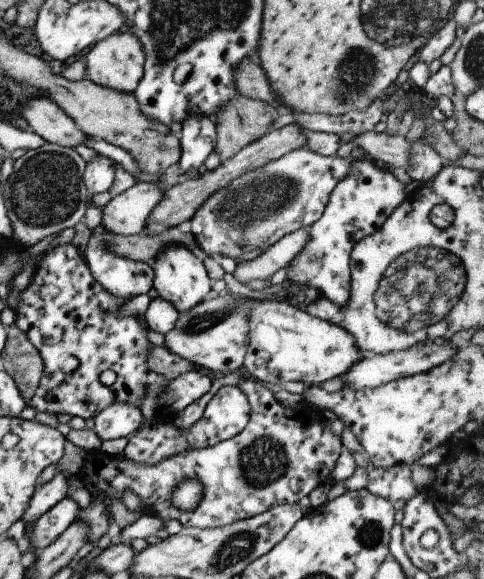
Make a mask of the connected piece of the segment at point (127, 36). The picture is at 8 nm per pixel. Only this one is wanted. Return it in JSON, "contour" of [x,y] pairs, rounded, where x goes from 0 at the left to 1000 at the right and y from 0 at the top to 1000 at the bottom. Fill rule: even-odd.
{"contour":[[[242,54],[194,74],[176,95],[174,109],[184,138],[190,142],[217,152],[273,161],[291,136],[295,107],[298,88],[281,60],[267,54],[256,57]]]}

